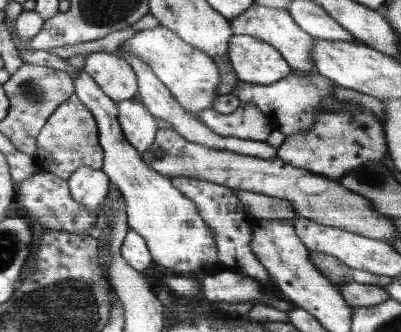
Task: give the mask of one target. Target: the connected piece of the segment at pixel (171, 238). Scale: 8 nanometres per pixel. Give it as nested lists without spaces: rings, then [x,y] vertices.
[[[82,70],[79,71],[78,76],[73,77],[73,84],[76,88],[74,93],[77,95],[78,100],[89,108],[89,111],[93,113],[94,119],[97,121],[100,144],[104,148],[104,165],[101,170],[106,172],[106,175],[109,175],[114,185],[117,185],[117,189],[124,198],[129,229],[134,231],[137,237],[144,237],[145,242],[149,246],[149,251],[154,251],[153,261],[178,273],[190,273],[190,271],[192,273],[204,273],[206,271],[206,273],[215,274],[228,269],[220,261],[217,239],[204,221],[204,217],[198,213],[197,205],[173,186],[170,176],[162,175],[154,171],[148,163],[144,163],[141,152],[125,139],[121,121],[118,121],[117,115],[120,112],[118,111],[117,102],[106,96],[106,93],[102,92],[102,89],[94,82],[93,77]]]

